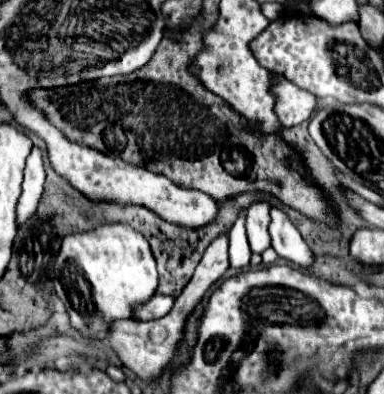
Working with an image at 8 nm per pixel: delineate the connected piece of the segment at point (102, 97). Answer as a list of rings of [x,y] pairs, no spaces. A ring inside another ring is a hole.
[[[187,29],[187,33],[183,33],[183,37],[179,37],[179,45],[167,45],[167,41],[161,41],[155,55],[147,61],[147,65],[143,65],[143,69],[135,71],[135,73],[129,73],[129,75],[115,75],[115,77],[103,77],[99,81],[89,81],[89,83],[81,83],[81,85],[73,85],[73,87],[61,87],[61,89],[33,89],[29,93],[29,99],[31,103],[43,111],[51,121],[53,125],[57,125],[59,129],[63,129],[63,133],[67,137],[71,137],[71,141],[79,143],[79,145],[87,145],[87,147],[93,147],[93,149],[99,149],[99,143],[103,143],[107,147],[107,151],[101,151],[101,153],[109,153],[113,157],[123,157],[127,163],[135,163],[135,165],[143,165],[145,169],[153,169],[155,173],[163,173],[167,177],[171,177],[173,181],[179,181],[179,185],[187,185],[189,189],[199,189],[207,195],[211,195],[213,199],[227,199],[227,197],[233,197],[233,195],[239,195],[243,191],[267,191],[267,193],[273,193],[277,199],[281,199],[285,205],[301,211],[303,215],[311,217],[311,219],[317,219],[317,221],[323,221],[323,223],[329,223],[329,225],[335,225],[337,223],[337,217],[333,215],[333,211],[329,209],[327,201],[323,199],[323,193],[319,187],[311,185],[309,177],[307,177],[307,169],[303,167],[301,163],[301,155],[287,143],[283,143],[279,139],[279,135],[271,135],[271,137],[263,137],[261,133],[247,133],[243,129],[243,117],[239,117],[235,111],[231,111],[231,107],[215,97],[213,93],[207,93],[207,89],[203,89],[203,85],[199,85],[199,81],[195,81],[195,77],[191,77],[191,73],[187,73],[187,57],[191,57],[191,53],[195,53],[195,49],[199,49],[199,31],[197,29]],[[113,127],[119,127],[125,135],[127,131],[127,141],[125,145],[121,147],[119,155],[115,155],[115,137],[113,137]]]

